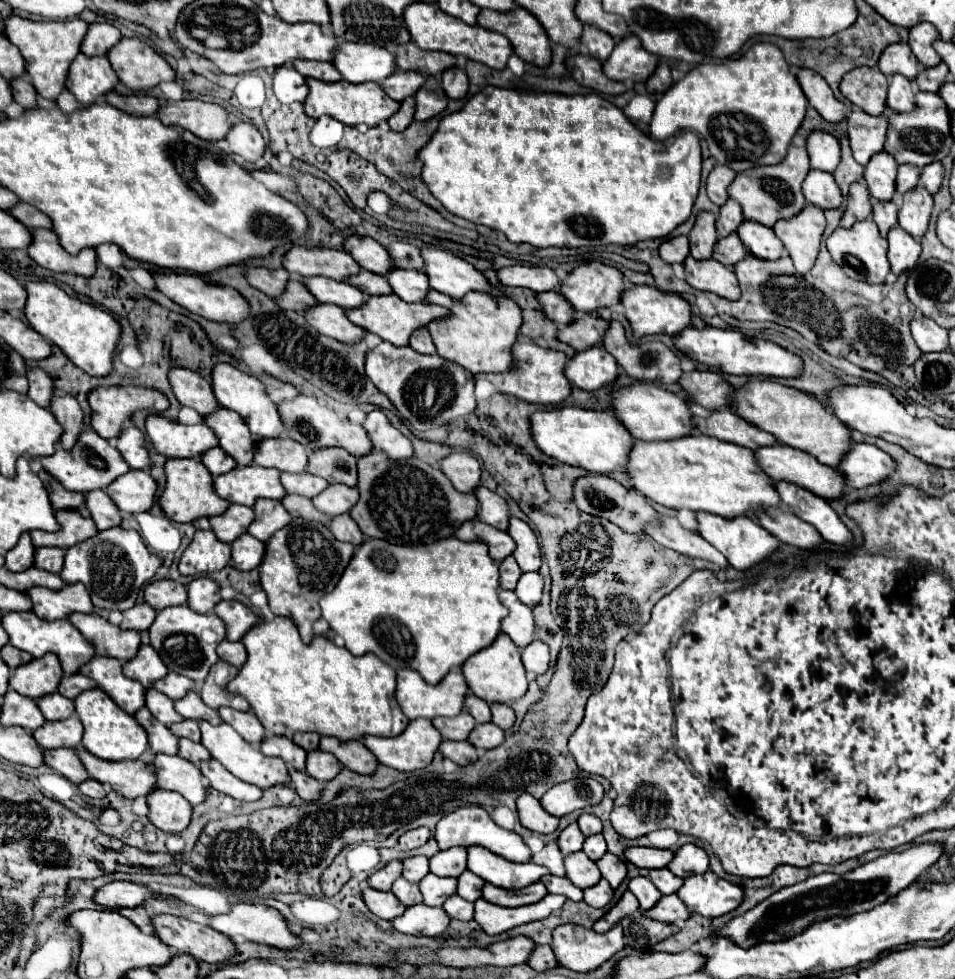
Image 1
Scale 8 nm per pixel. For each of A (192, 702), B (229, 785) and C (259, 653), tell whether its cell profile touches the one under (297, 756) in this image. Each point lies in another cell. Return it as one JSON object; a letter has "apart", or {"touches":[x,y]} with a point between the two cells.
{"A":"apart","B":"apart","C":{"touches":[280,735]}}

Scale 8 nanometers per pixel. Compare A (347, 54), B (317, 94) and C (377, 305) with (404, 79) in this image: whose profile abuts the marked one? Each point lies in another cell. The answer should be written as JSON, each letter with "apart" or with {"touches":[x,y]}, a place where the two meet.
{"A":{"touches":[388,75]},"B":{"touches":[388,94]},"C":"apart"}

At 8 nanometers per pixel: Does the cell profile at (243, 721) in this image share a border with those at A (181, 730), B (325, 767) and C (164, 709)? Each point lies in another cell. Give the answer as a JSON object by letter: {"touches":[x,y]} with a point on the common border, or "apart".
{"A":"apart","B":"apart","C":"apart"}

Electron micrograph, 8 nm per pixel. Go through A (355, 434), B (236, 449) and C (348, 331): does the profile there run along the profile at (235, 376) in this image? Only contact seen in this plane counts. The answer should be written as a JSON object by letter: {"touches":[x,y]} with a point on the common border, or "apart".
{"A":{"touches":[281,420]},"B":{"touches":[243,419]},"C":"apart"}

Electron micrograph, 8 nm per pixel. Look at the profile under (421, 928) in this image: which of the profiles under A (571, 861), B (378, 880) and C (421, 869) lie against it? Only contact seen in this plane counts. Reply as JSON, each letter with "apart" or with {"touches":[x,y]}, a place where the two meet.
{"A":"apart","B":"apart","C":"apart"}

